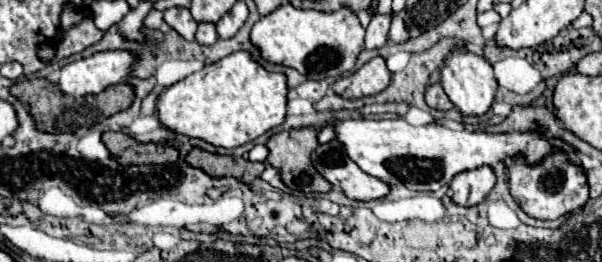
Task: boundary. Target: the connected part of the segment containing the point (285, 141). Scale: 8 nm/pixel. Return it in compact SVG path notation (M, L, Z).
M302 127L302 129L280 131L280 133L270 137L266 147L270 147L270 155L268 155L266 163L280 169L282 179L290 189L300 189L300 191L294 191L294 193L308 195L310 191L312 193L326 193L326 191L332 189L332 185L318 171L314 171L314 165L312 165L312 159L310 159L312 151L318 147L318 127Z

